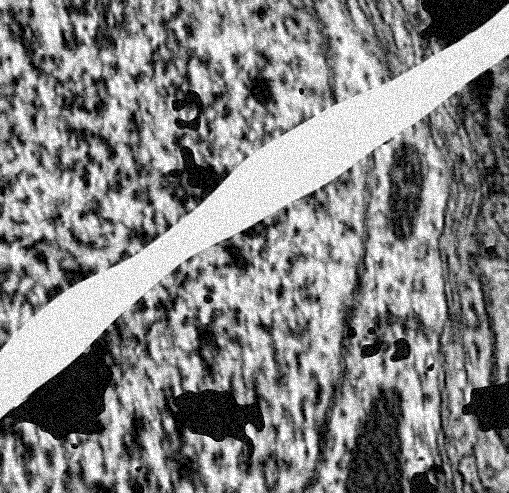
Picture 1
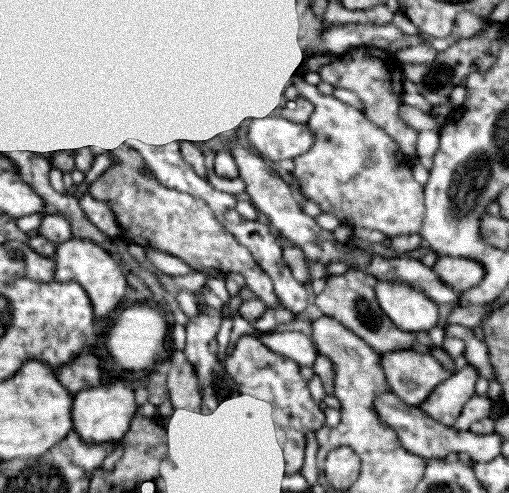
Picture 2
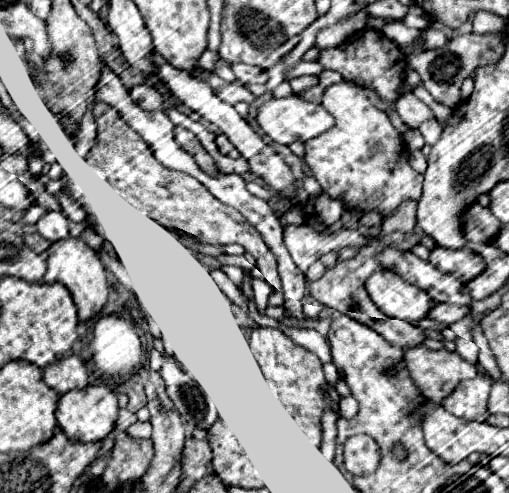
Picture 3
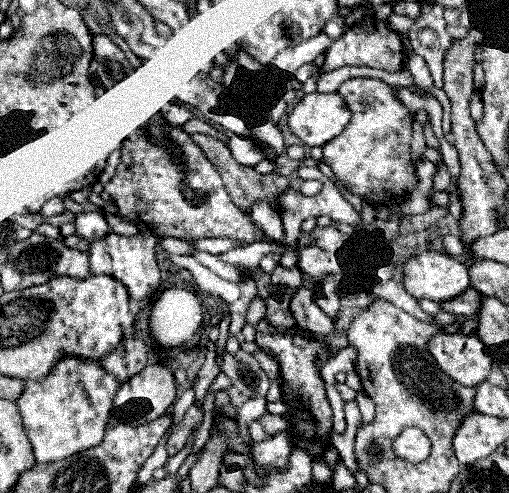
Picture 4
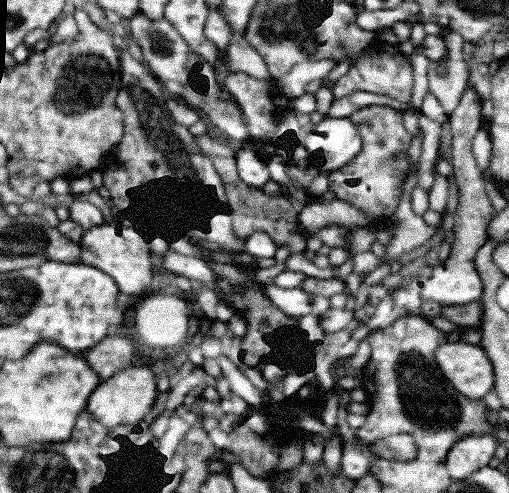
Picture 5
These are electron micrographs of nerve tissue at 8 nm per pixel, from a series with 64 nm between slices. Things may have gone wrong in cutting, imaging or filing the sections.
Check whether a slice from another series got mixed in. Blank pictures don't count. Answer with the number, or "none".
1

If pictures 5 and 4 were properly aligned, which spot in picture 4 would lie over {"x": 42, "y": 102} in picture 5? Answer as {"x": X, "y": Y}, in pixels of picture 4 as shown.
{"x": 12, "y": 82}

